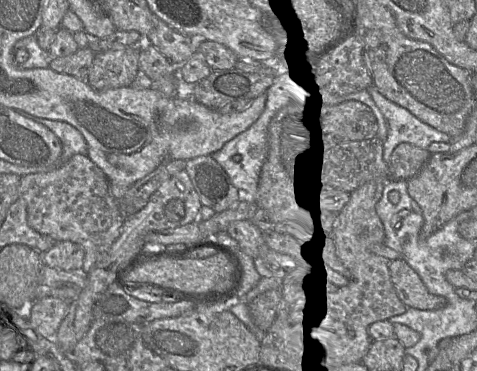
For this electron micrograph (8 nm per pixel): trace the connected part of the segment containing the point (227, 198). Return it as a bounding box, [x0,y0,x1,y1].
[185,156,242,213]

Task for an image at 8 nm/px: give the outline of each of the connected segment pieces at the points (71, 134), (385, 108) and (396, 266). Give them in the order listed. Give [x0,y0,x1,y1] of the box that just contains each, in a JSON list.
[[15,110,87,163],[368,85,451,160],[389,257,447,310]]

